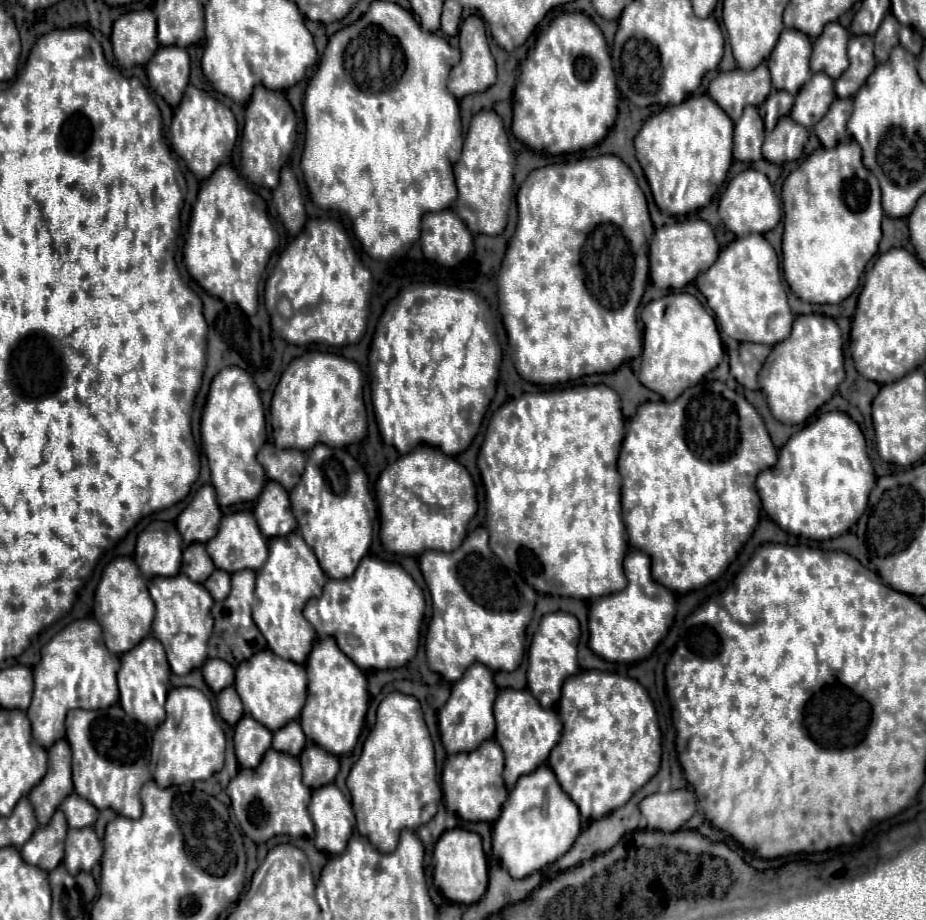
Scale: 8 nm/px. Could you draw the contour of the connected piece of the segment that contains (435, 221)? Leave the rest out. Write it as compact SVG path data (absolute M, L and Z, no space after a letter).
M445 209L423 217L421 249L427 259L455 267L475 251L475 245L467 225L451 209Z

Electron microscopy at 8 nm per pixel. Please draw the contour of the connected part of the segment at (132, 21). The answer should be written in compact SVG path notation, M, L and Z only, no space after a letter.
M141 9L121 15L113 23L111 43L113 43L115 59L123 69L145 65L155 53L155 49L159 47L157 19L153 11Z

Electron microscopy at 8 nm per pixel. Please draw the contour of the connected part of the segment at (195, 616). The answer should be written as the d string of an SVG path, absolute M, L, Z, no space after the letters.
M179 573L171 579L163 577L151 579L149 593L157 609L153 621L153 637L157 637L163 643L171 671L175 675L187 675L189 671L203 667L203 663L207 661L207 639L213 631L213 617L211 617L213 599L209 591L199 583L191 583L187 575Z

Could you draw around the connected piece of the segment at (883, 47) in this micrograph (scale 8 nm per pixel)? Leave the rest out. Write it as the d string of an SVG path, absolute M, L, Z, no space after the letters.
M887 13L879 31L875 33L875 57L879 63L885 63L891 47L899 45L899 27L901 23L893 17L893 13Z

